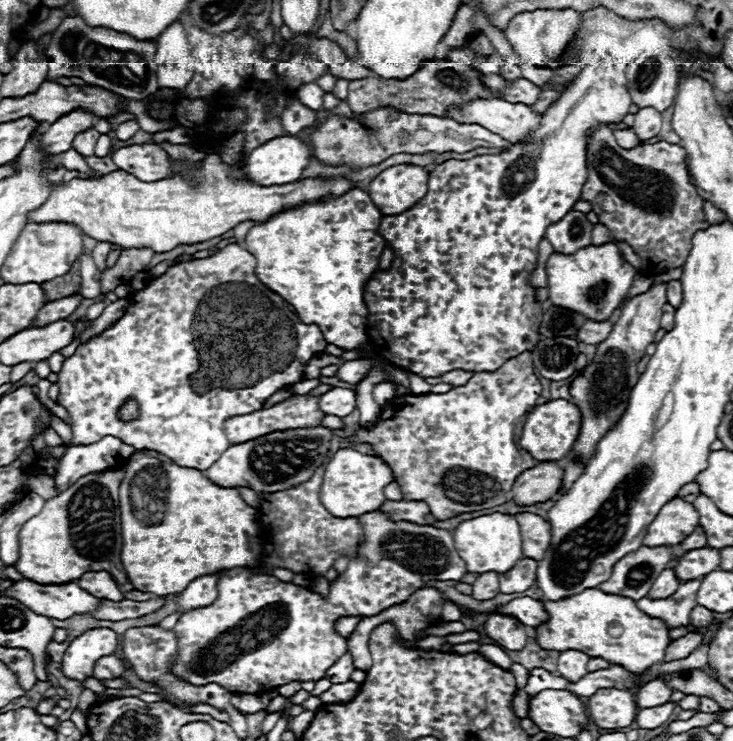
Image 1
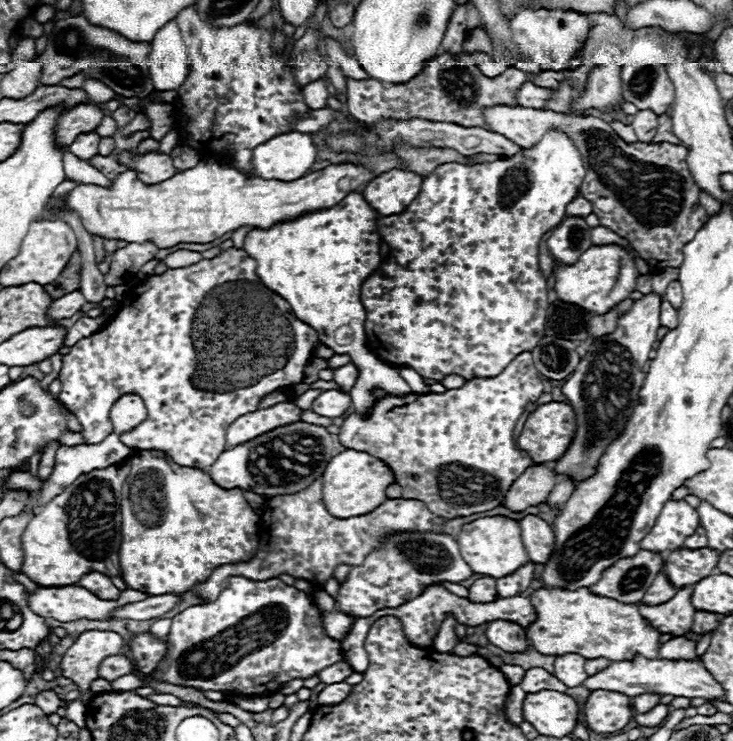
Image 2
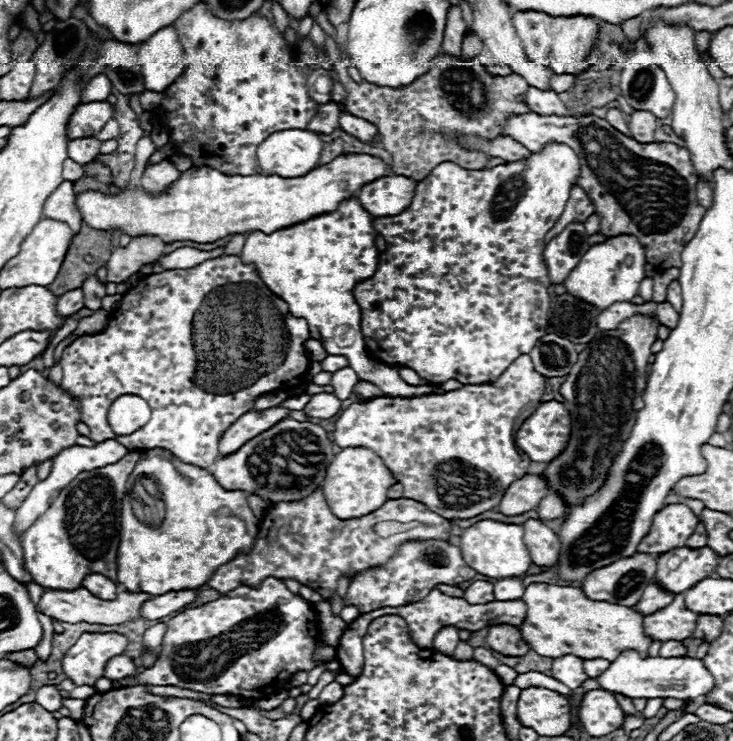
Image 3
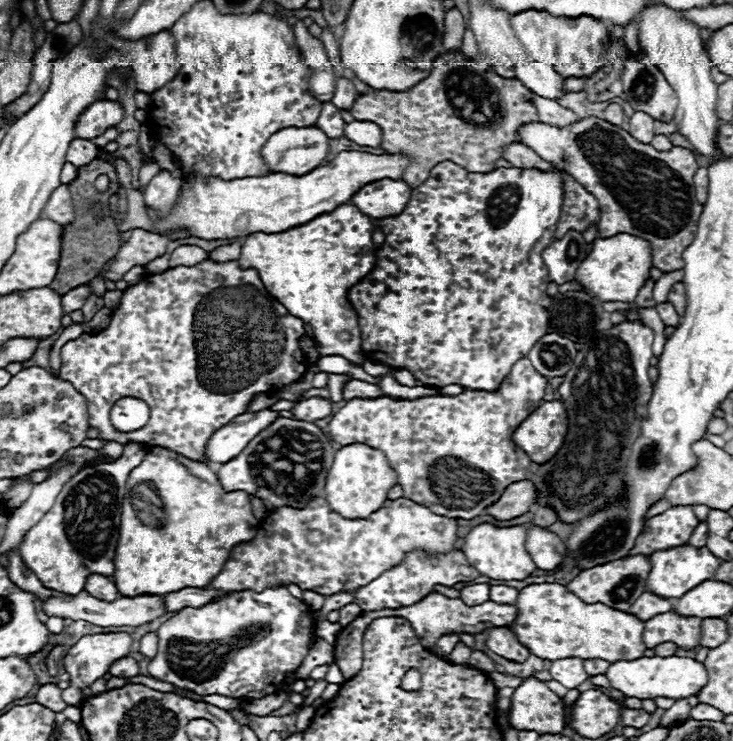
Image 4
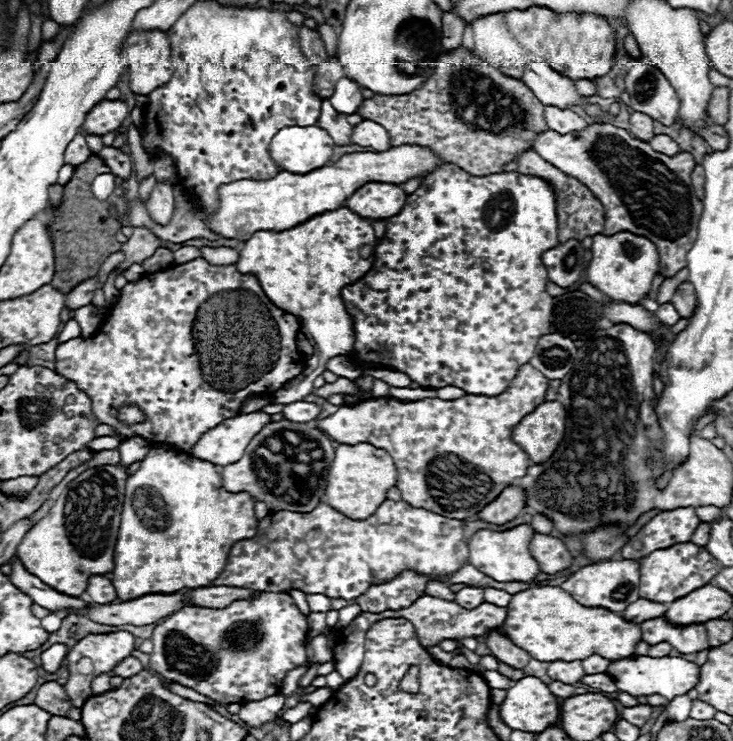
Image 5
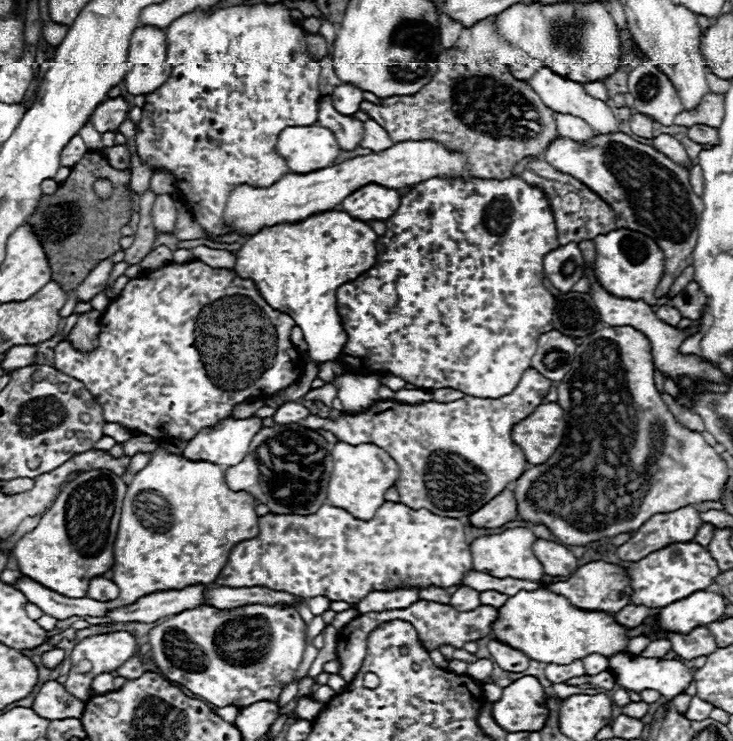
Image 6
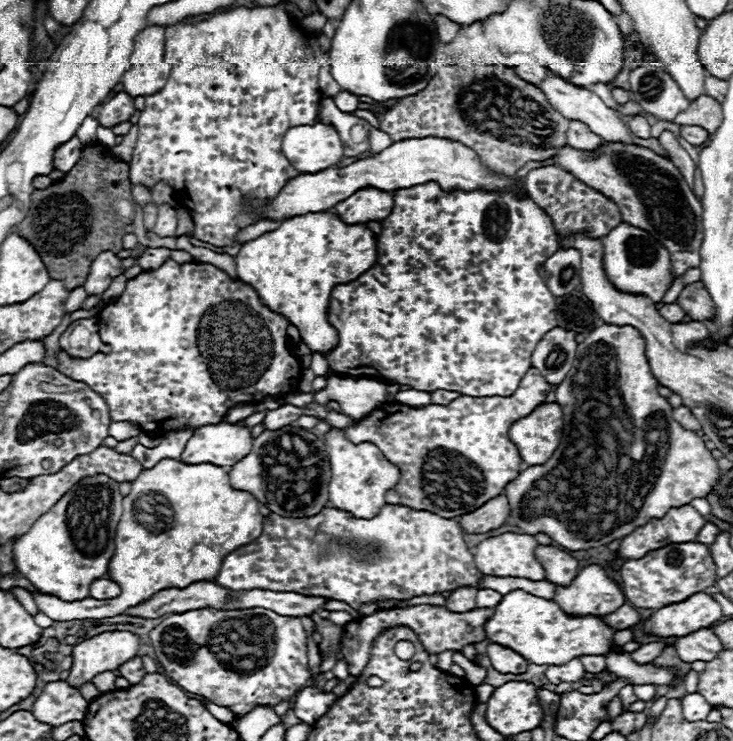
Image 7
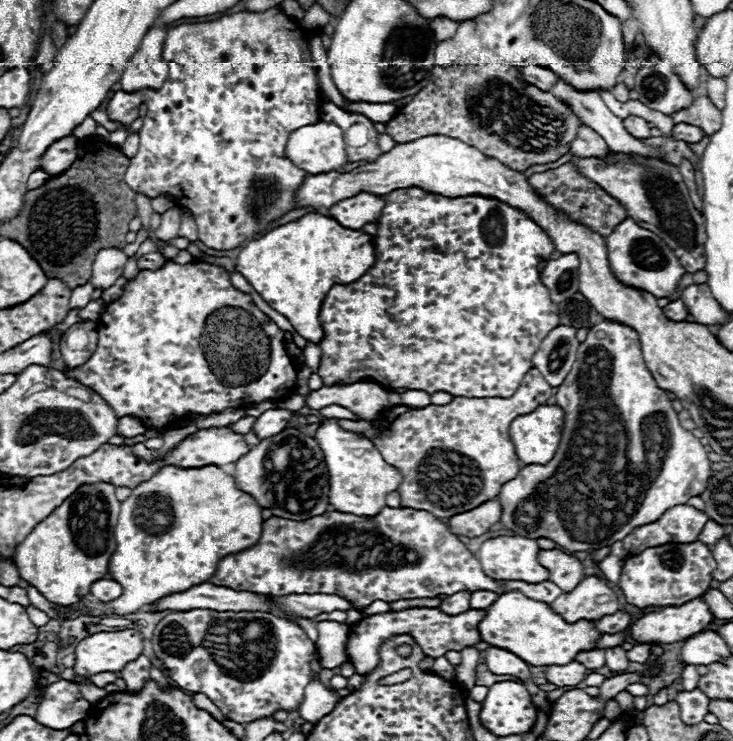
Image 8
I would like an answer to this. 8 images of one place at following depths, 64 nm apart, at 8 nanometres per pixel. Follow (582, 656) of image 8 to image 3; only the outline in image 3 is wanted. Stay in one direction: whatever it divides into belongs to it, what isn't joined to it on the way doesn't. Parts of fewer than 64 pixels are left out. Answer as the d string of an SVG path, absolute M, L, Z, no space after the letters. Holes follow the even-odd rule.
M604 658L586 660L586 662L584 662L584 672L588 674L588 678L596 678L596 676L598 676L598 674L602 674L608 666L610 666L610 662L608 662L608 660L604 660Z

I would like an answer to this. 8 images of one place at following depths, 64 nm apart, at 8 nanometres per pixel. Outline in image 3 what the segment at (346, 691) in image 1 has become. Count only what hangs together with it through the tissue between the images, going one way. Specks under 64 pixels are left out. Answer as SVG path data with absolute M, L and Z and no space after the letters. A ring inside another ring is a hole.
M332 682L332 684L328 684L326 688L322 688L318 700L320 700L320 704L334 704L334 702L338 702L342 696L344 696L344 686L338 684L338 682Z

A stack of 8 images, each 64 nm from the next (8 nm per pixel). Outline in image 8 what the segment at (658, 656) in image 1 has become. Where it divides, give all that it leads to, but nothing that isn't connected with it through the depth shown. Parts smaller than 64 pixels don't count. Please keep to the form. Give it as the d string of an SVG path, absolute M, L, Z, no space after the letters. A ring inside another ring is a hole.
M518 590L502 594L490 608L482 624L478 626L482 640L490 646L498 646L514 652L530 666L550 666L550 664L568 664L576 658L578 652L596 650L596 642L602 638L594 620L578 620L568 624L560 614L552 610L550 604L524 596Z

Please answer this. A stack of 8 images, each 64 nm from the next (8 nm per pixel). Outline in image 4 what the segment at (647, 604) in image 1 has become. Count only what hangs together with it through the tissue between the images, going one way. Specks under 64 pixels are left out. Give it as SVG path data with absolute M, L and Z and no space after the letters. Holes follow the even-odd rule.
M674 608L644 622L644 640L648 648L662 642L674 642L680 648L700 644L700 620L696 616L680 616Z

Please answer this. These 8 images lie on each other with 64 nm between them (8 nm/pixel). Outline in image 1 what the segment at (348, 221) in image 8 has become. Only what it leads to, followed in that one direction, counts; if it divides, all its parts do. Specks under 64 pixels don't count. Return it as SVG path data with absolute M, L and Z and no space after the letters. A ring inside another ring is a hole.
M398 164L380 172L368 188L370 198L384 216L404 212L422 200L428 192L430 172L424 166Z

